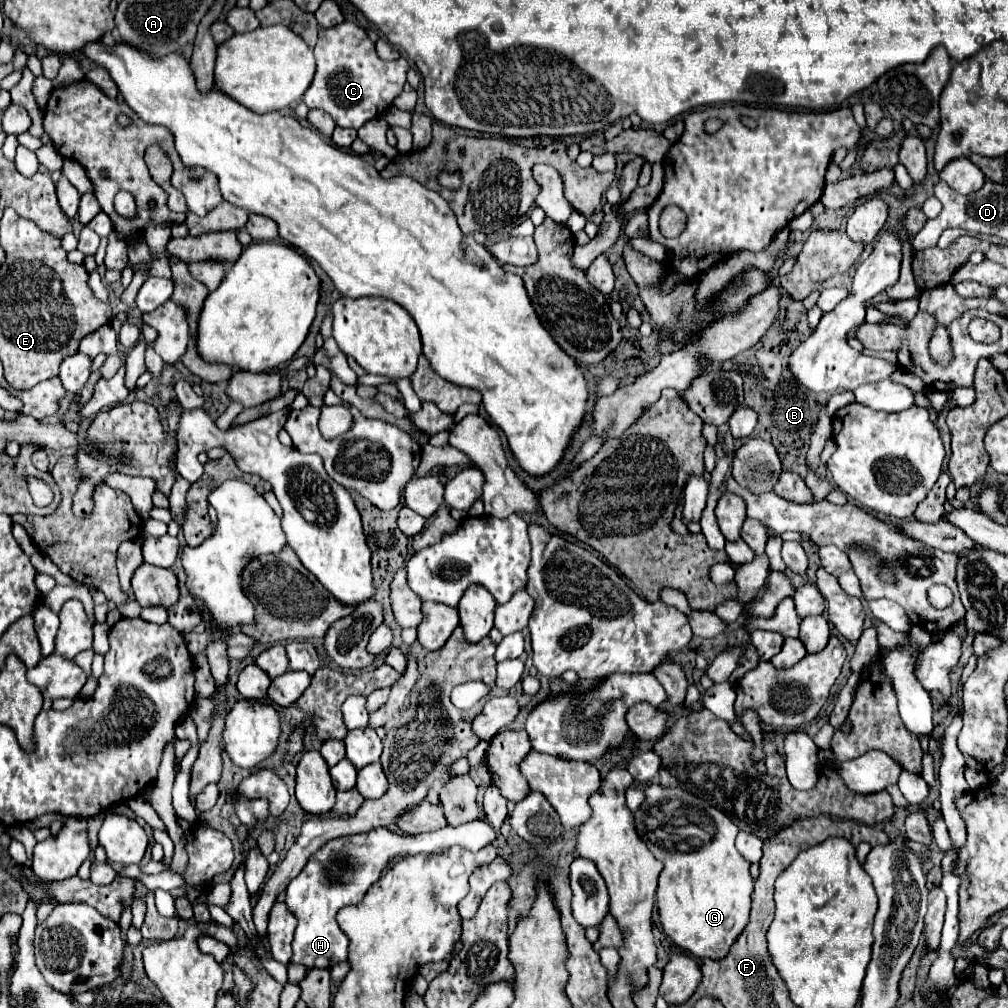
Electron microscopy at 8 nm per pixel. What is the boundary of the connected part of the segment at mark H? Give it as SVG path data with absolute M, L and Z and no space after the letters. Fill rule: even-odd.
M469 821L459 827L449 825L445 829L421 833L421 835L399 835L385 827L379 827L369 833L331 839L317 853L309 857L303 871L289 883L289 893L285 891L285 903L299 921L293 939L293 957L289 963L303 965L307 967L307 971L311 971L315 967L331 969L347 959L349 941L341 933L335 915L339 909L359 903L365 897L365 893L371 889L371 885L379 881L383 869L391 863L391 859L403 855L417 855L417 853L433 855L453 845L459 845L475 853L495 843L495 839L497 839L495 827L485 821Z

